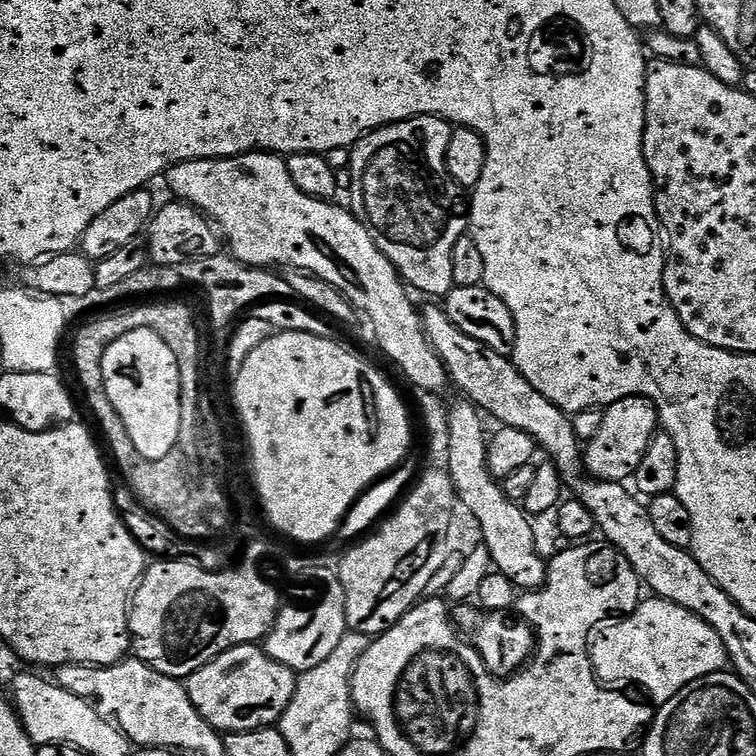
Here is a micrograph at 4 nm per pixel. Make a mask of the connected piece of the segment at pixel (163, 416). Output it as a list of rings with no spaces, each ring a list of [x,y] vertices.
[[[134,330],[127,332],[114,346],[106,350],[106,358],[102,358],[102,378],[104,393],[110,398],[114,410],[118,410],[118,418],[126,426],[126,434],[130,434],[130,442],[142,454],[142,458],[157,460],[173,455],[177,451],[176,444],[180,439],[180,375],[178,362],[174,358],[174,350],[166,346],[166,342],[157,332],[151,330]]]

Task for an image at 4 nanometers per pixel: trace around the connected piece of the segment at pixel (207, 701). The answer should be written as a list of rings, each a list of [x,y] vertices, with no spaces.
[[[259,643],[239,644],[199,668],[193,676],[187,677],[186,687],[190,702],[194,702],[200,717],[217,732],[231,734],[279,725],[282,714],[290,706],[290,698],[294,698],[296,677],[297,673],[270,658]]]

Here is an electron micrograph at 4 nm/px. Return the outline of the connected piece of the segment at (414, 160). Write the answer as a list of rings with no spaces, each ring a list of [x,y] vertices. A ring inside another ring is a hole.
[[[411,116],[409,120],[399,120],[397,124],[388,124],[385,128],[376,128],[374,131],[368,132],[365,136],[360,137],[360,141],[351,149],[352,204],[350,203],[350,211],[352,215],[358,218],[358,222],[362,222],[362,226],[366,226],[370,238],[374,238],[378,250],[382,250],[384,257],[398,269],[400,279],[404,281],[405,285],[409,289],[415,290],[417,288],[418,291],[432,296],[428,298],[444,298],[452,291],[454,269],[450,267],[450,254],[454,250],[454,242],[458,242],[458,238],[466,235],[470,228],[470,204],[466,199],[465,189],[454,182],[454,178],[449,174],[446,166],[446,150],[450,146],[452,129],[453,125],[446,120],[439,120],[437,116]]]

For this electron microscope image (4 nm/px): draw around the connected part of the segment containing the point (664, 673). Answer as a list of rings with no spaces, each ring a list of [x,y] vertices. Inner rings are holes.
[[[641,599],[635,611],[609,623],[603,631],[590,644],[592,668],[597,679],[608,686],[619,685],[619,680],[629,680],[645,688],[656,702],[674,698],[674,694],[680,693],[690,682],[698,682],[698,678],[725,671],[729,663],[729,654],[715,630],[698,614],[672,601]]]

